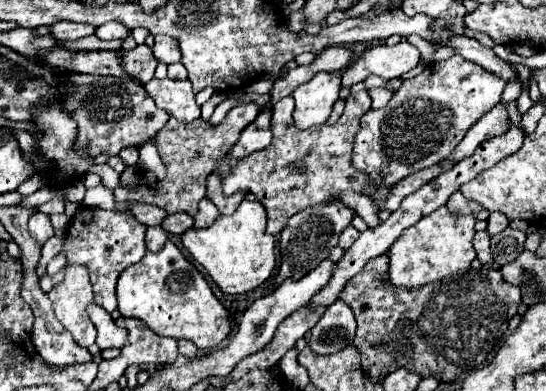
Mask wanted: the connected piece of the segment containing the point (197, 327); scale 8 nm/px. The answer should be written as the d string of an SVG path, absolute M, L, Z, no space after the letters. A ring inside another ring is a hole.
M167 240L159 252L147 252L143 260L121 272L117 280L117 300L121 316L143 320L155 334L175 340L187 338L201 350L215 348L231 330L229 312L215 298L203 274L171 240Z

